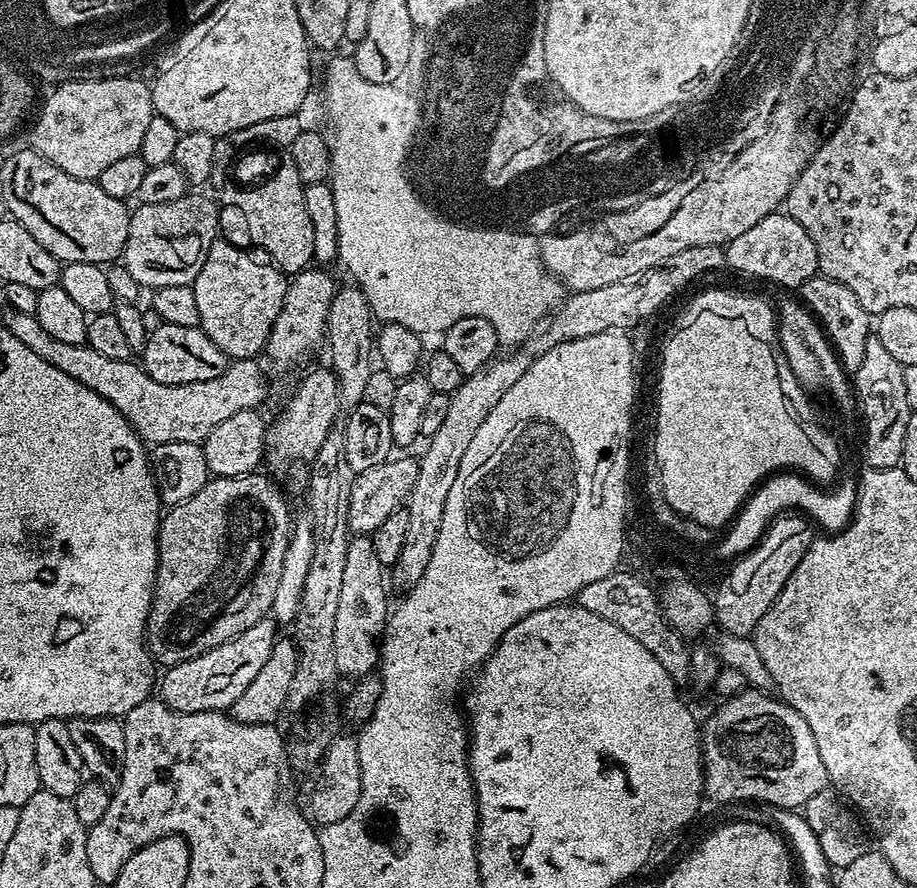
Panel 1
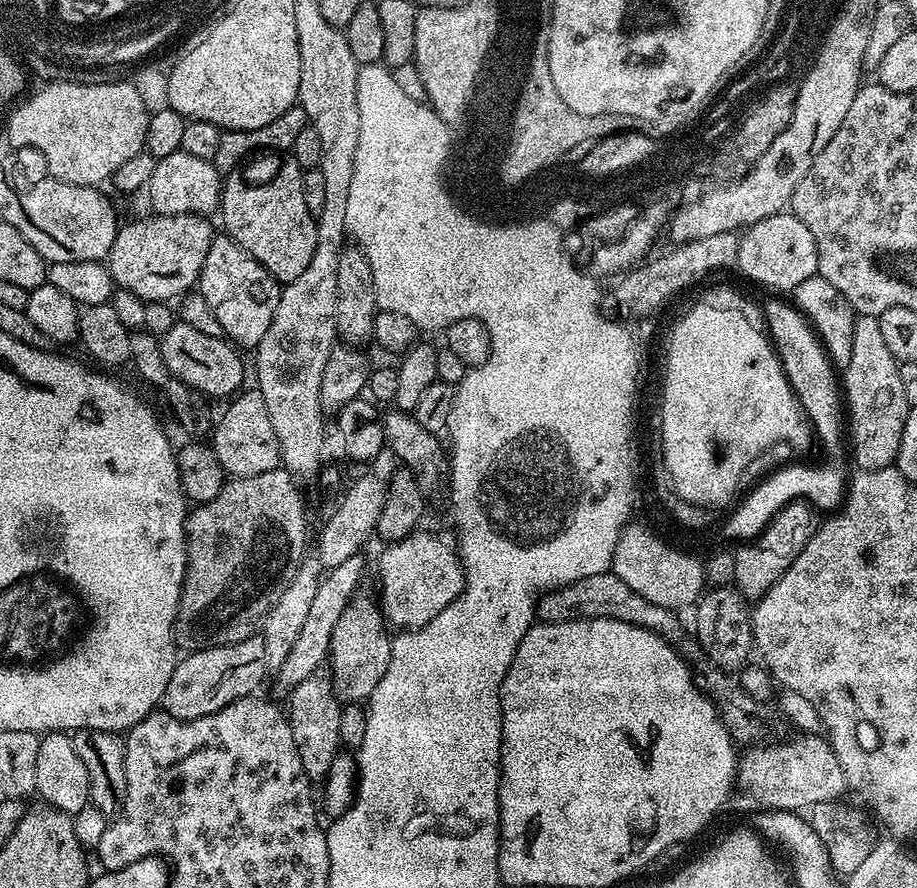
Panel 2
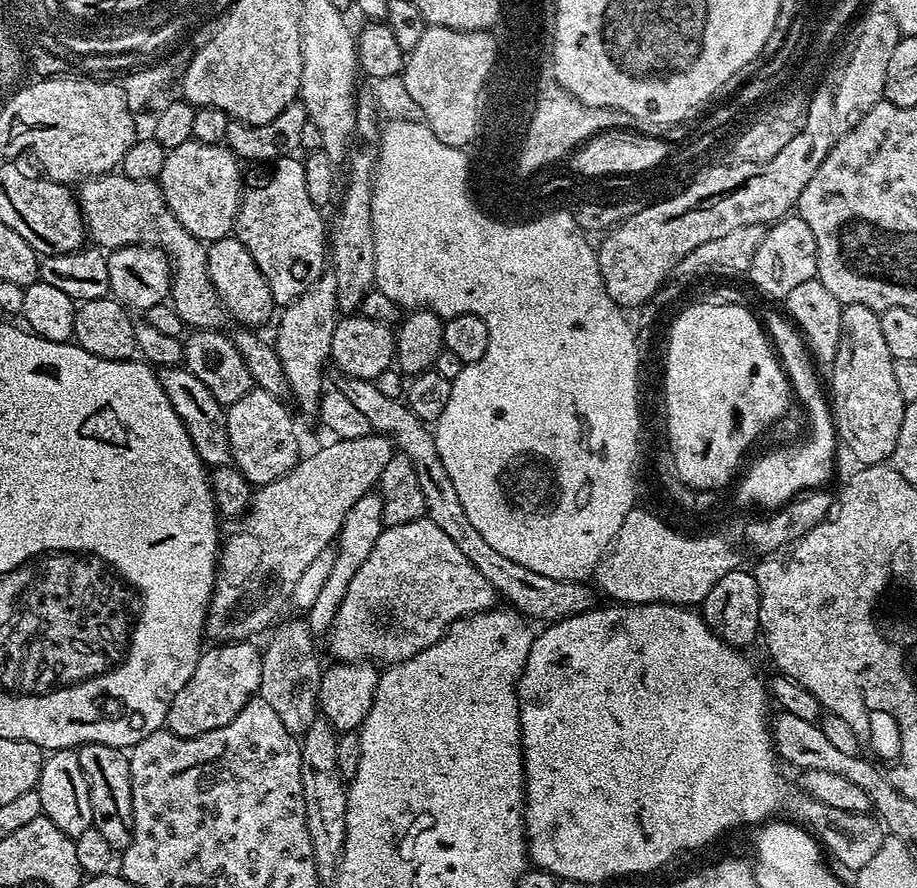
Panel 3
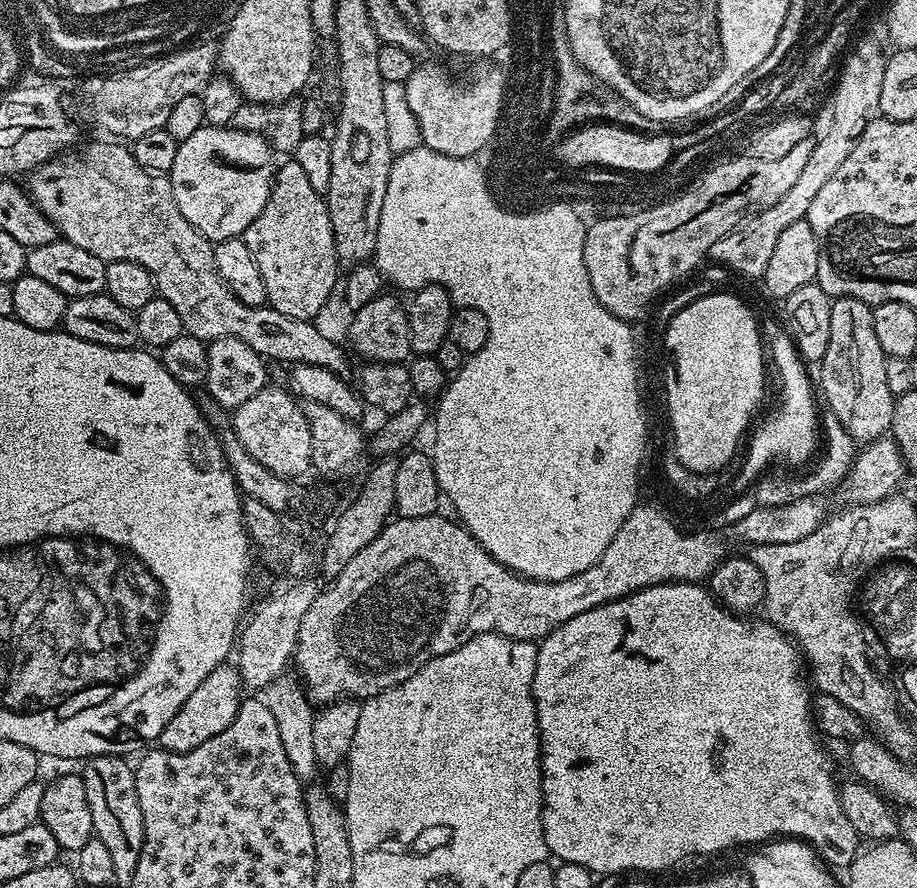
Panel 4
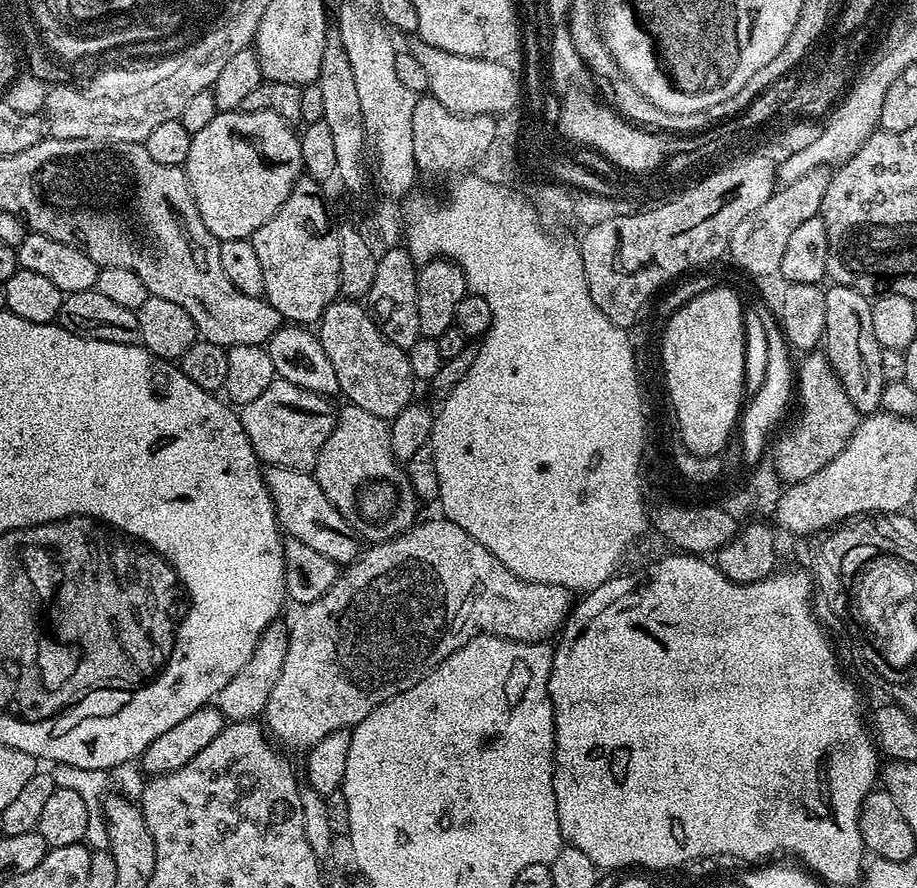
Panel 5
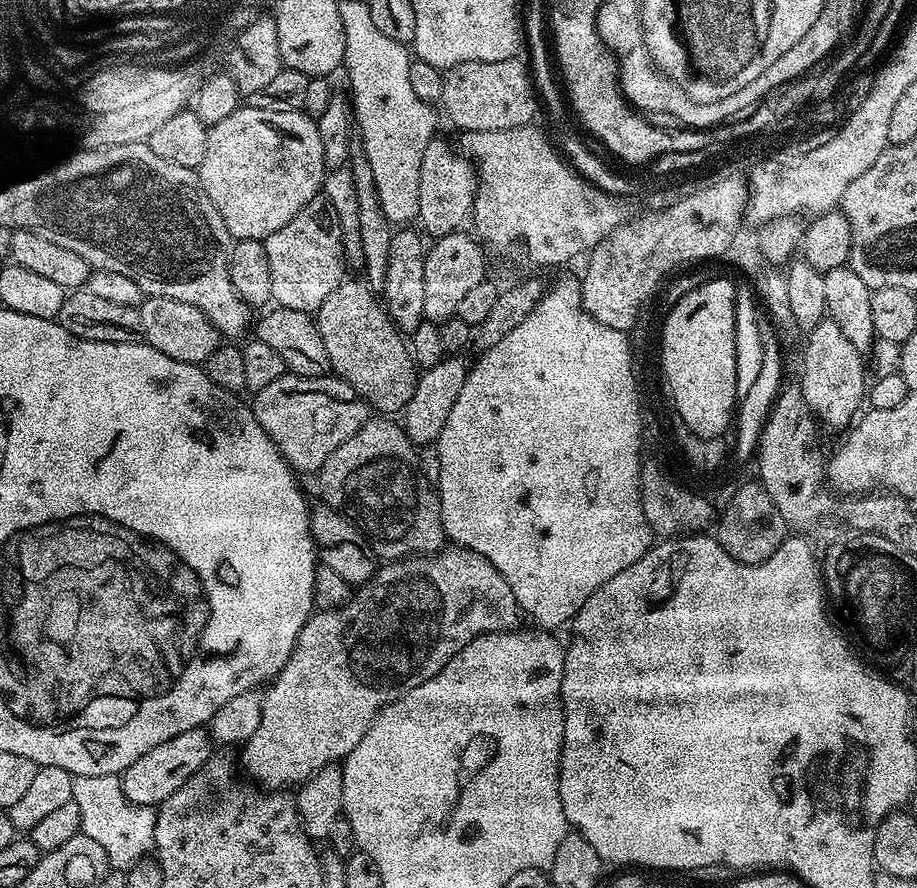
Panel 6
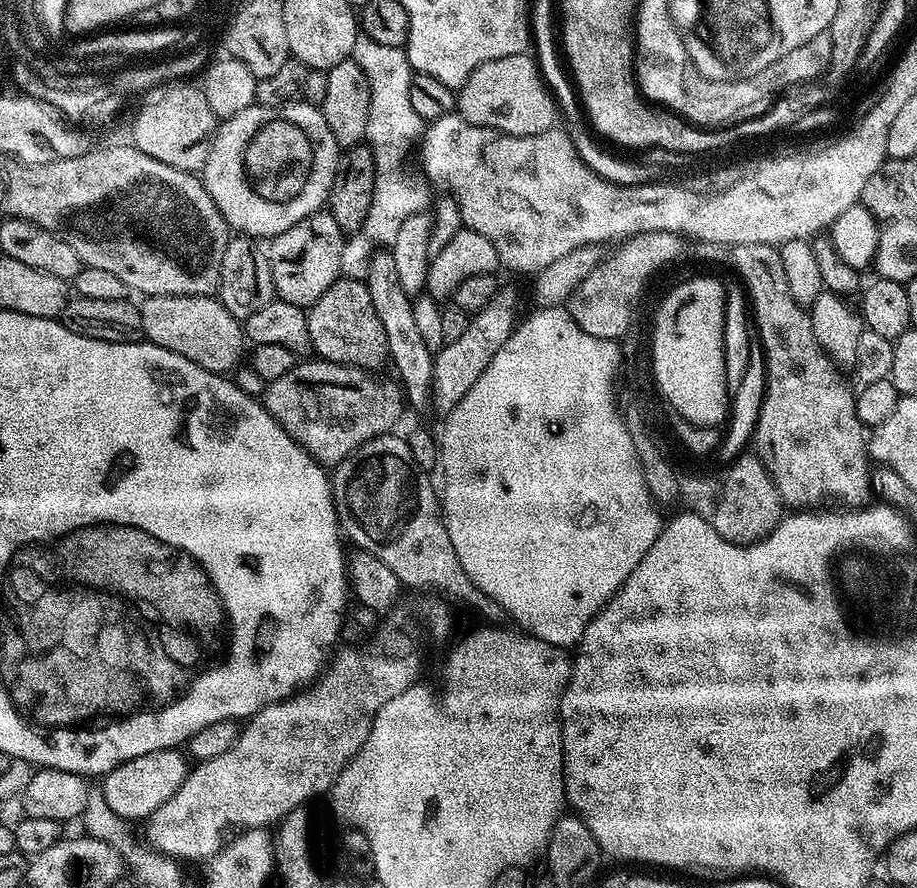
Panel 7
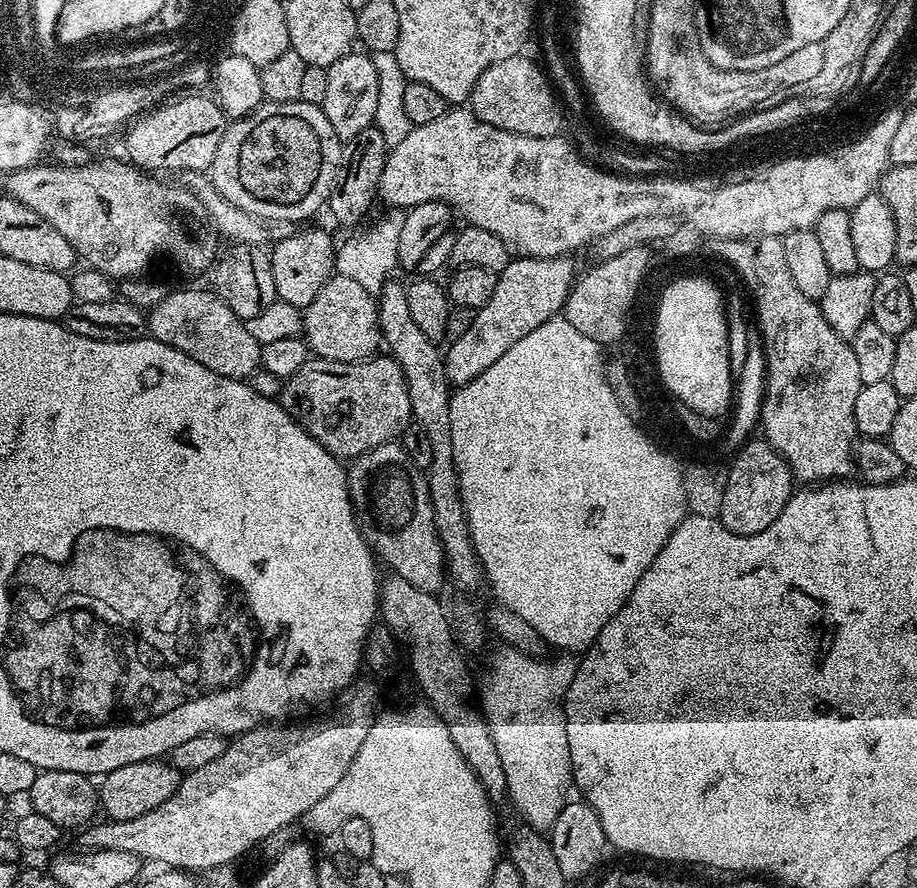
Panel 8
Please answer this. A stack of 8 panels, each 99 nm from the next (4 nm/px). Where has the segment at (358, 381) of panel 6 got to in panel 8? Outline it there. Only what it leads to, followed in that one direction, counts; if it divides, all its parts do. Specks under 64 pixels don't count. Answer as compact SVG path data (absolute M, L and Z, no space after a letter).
M333 274L322 290L314 294L314 302L303 309L303 339L308 341L309 349L321 360L351 364L357 364L359 360L371 360L382 348L377 303L377 297L366 294L358 282Z

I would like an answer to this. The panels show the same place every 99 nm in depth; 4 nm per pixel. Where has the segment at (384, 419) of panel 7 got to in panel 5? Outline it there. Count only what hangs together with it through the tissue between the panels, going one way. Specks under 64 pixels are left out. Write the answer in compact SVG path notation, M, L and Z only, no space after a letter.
M277 378L261 396L254 398L254 402L243 405L239 418L261 461L269 460L267 463L272 466L308 472L315 469L320 449L332 434L334 412L332 416L328 403L315 392L307 392Z

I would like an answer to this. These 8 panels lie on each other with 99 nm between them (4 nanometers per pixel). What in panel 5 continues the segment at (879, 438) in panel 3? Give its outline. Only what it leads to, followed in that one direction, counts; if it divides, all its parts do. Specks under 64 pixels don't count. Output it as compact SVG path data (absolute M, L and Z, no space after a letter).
M833 283L824 294L826 302L826 326L824 334L826 337L826 355L829 364L836 372L840 385L844 388L852 405L861 414L872 414L880 408L880 399L884 393L884 371L882 370L882 354L884 349L874 338L874 318L872 317L872 300L865 293L856 288L848 288L845 284Z

